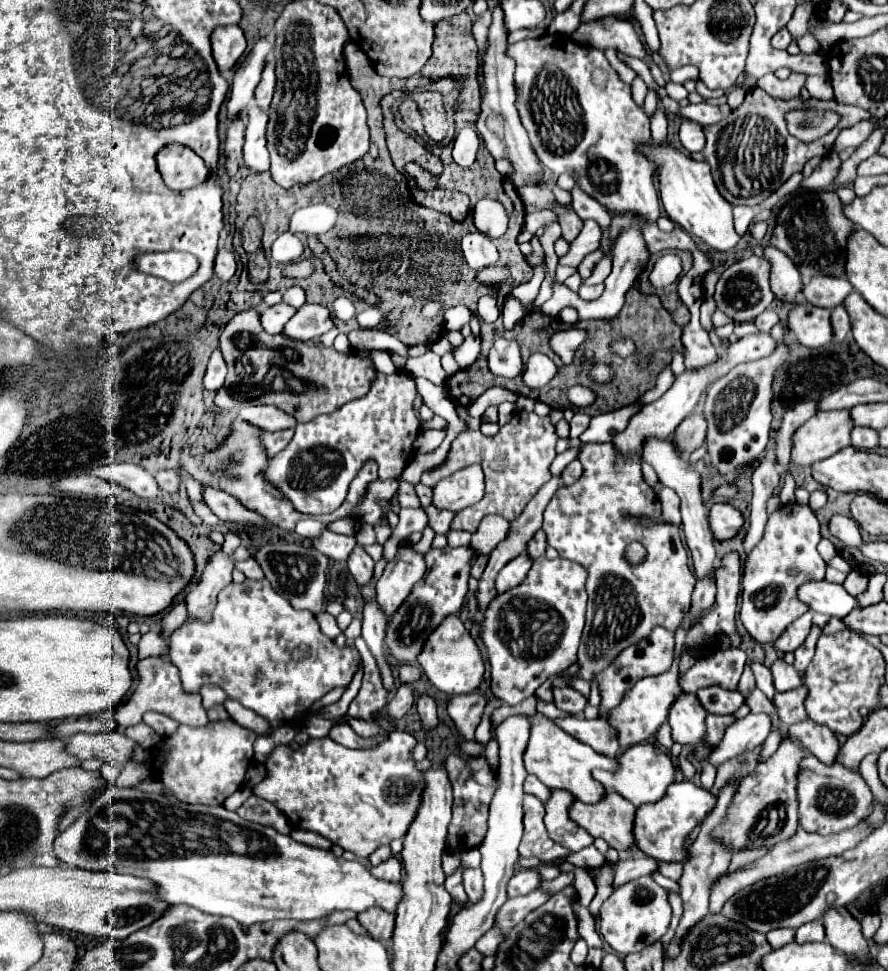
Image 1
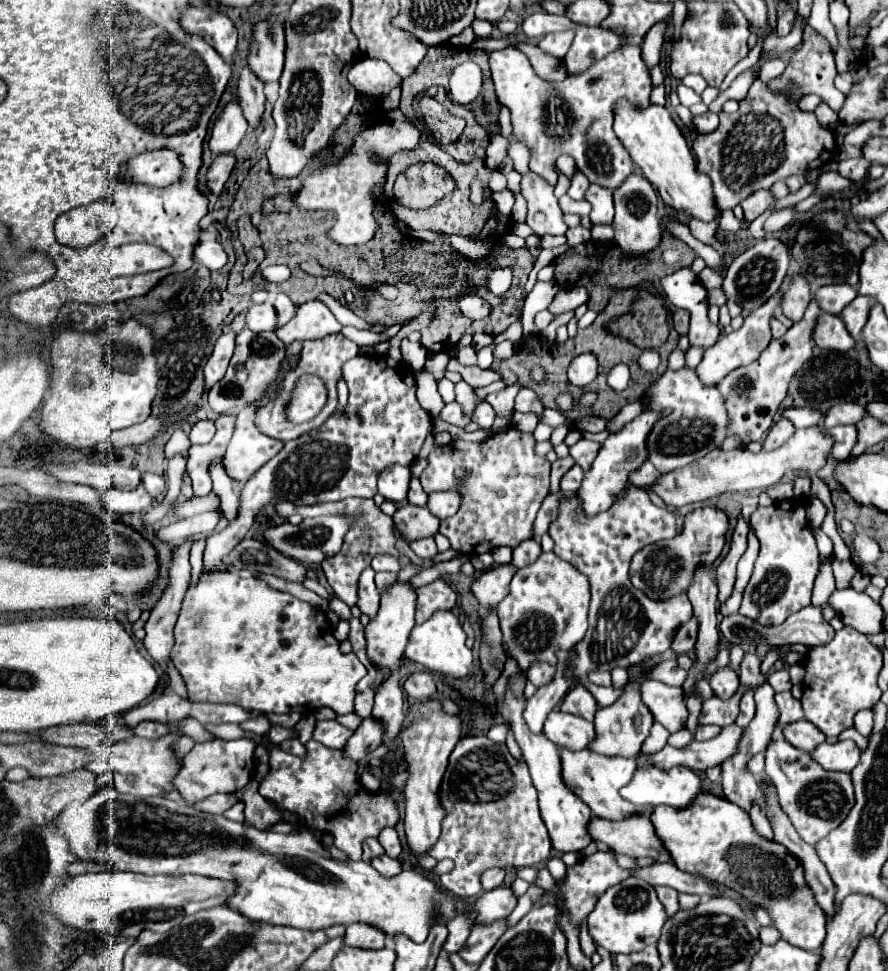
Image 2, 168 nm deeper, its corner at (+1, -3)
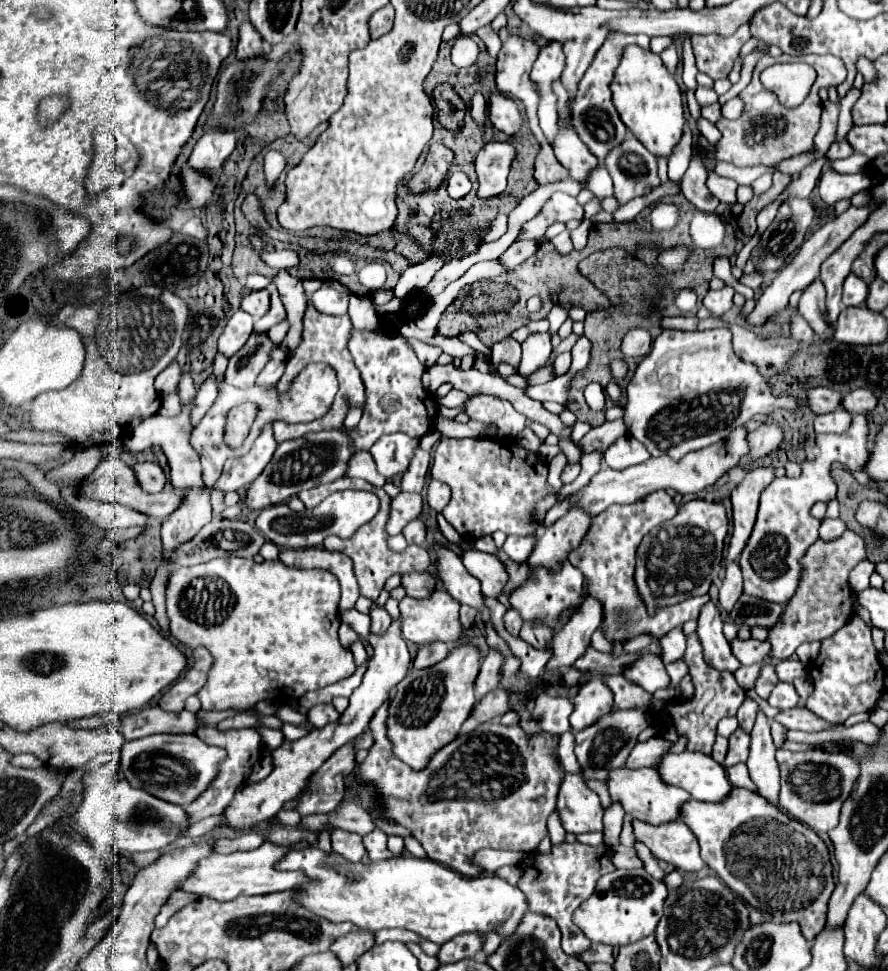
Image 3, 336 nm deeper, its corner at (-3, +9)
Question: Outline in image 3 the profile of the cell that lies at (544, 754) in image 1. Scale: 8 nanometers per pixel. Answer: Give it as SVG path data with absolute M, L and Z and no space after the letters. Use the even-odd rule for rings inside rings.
M654 768L612 770L612 778L608 780L608 786L610 786L610 796L620 798L620 802L628 814L632 814L636 820L650 822L650 824L664 824L664 822L678 820L682 806L690 800L690 794L686 790L666 784Z

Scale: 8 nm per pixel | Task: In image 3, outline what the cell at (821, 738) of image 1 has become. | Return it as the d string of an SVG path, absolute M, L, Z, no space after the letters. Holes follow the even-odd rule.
M790 708L790 710L782 710L776 714L774 718L776 722L780 722L786 730L802 730L802 732L820 732L830 728L832 724L816 718L810 710L800 710L800 708Z

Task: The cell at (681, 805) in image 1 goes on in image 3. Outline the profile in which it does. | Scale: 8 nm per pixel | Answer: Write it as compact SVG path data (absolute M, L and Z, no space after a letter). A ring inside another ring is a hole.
M744 788L732 790L732 798L724 802L724 806L712 806L712 802L696 802L692 800L688 808L684 808L682 818L688 828L696 834L702 858L708 862L712 870L740 894L750 906L768 912L772 918L782 922L798 922L806 940L814 940L826 922L826 906L834 892L834 876L832 876L832 862L826 842L802 822L790 818L758 792L750 792Z

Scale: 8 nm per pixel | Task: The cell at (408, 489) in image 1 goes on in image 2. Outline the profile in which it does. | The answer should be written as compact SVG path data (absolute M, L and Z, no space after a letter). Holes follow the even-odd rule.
M392 466L392 470L384 470L380 474L378 494L394 504L406 502L408 496L408 482L410 482L410 468L408 466Z

